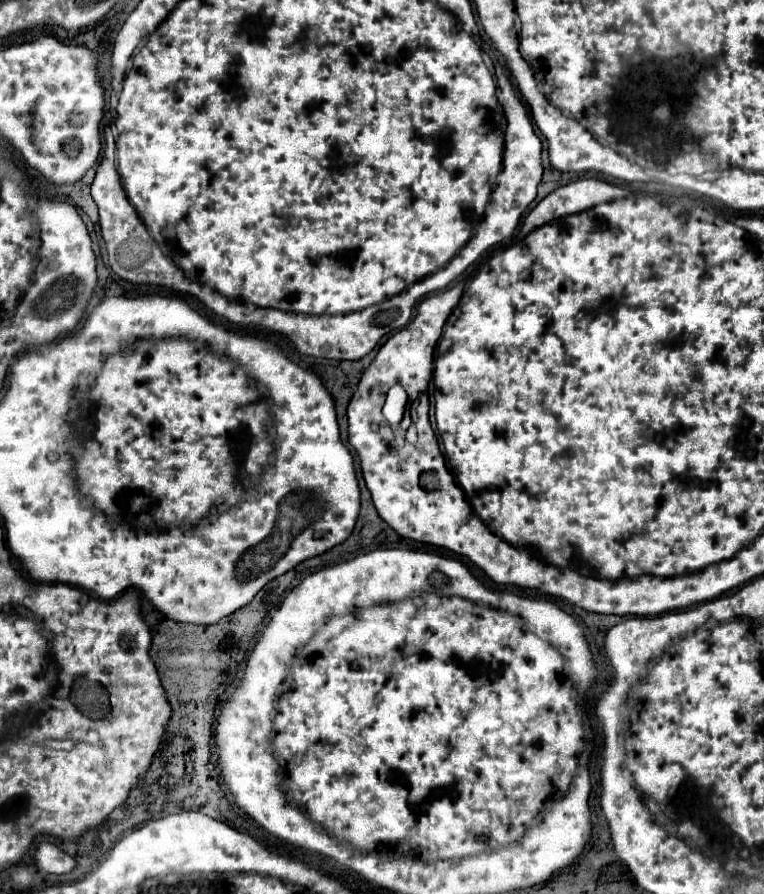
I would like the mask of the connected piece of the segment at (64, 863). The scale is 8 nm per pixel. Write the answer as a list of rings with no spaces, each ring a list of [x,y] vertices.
[[[43,842],[37,848],[35,862],[37,862],[39,870],[49,872],[49,874],[69,874],[77,866],[69,854],[65,854],[55,844],[49,844],[49,842]]]

